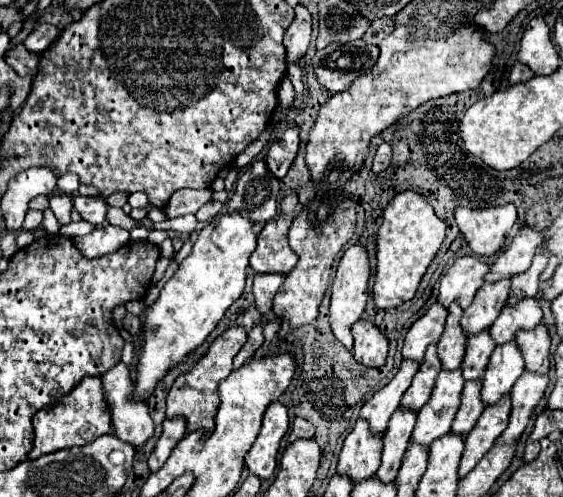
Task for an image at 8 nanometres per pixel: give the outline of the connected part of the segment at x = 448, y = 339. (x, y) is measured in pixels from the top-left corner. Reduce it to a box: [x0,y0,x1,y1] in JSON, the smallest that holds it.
[437,304,467,370]

